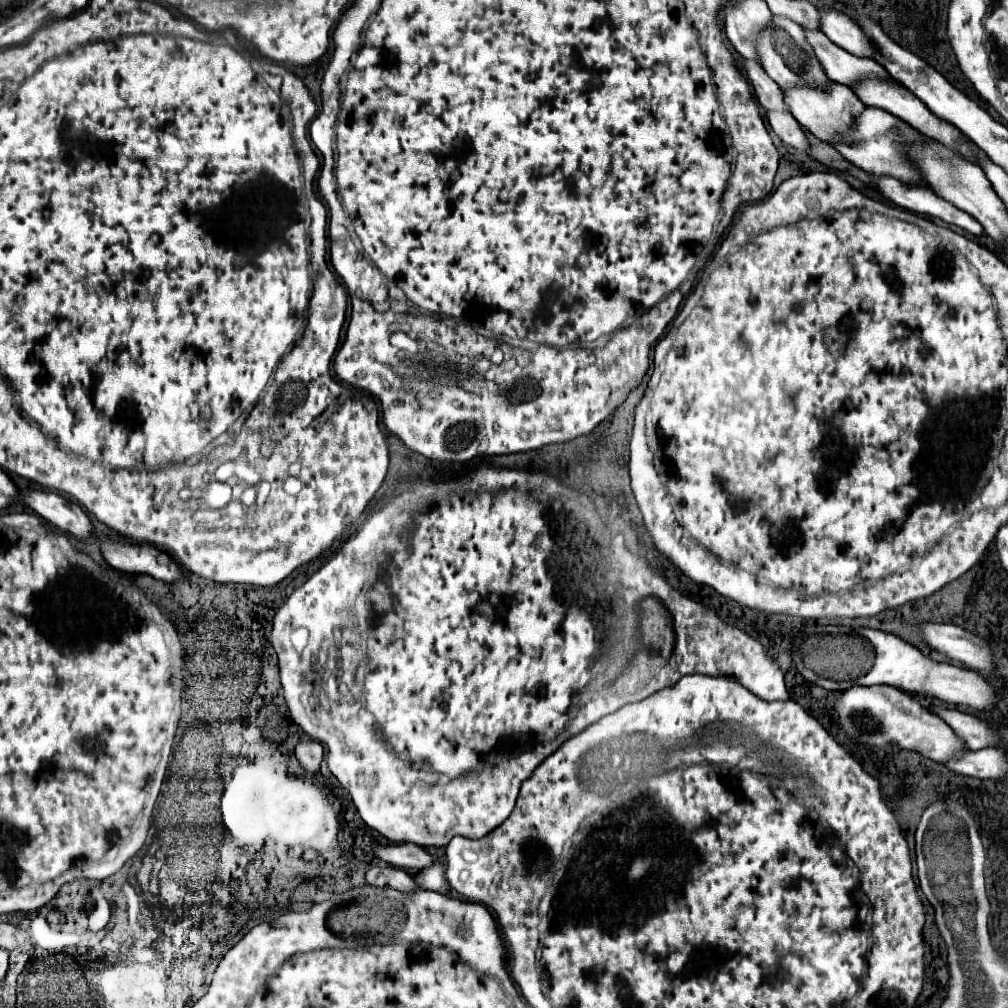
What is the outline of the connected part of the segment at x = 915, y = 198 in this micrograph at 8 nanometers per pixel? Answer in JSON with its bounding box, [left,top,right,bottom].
[874,178,984,236]

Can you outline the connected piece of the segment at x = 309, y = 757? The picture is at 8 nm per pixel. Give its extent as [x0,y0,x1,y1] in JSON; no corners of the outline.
[296,740,324,774]

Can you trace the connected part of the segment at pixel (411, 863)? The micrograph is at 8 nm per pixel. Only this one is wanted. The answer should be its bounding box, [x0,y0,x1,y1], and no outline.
[376,844,432,868]

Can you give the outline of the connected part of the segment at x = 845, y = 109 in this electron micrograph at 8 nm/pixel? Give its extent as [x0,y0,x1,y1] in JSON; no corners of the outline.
[784,84,866,142]

